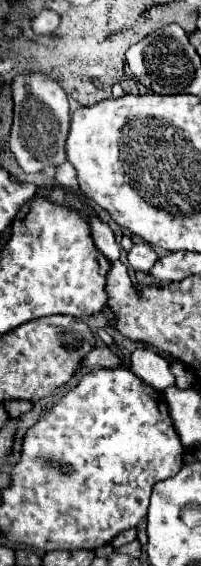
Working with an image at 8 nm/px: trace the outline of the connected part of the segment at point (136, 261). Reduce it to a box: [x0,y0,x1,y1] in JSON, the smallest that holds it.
[127,242,157,272]

